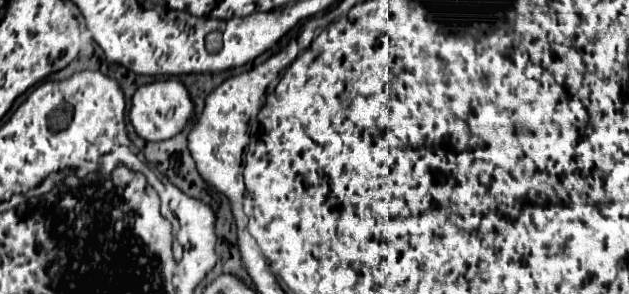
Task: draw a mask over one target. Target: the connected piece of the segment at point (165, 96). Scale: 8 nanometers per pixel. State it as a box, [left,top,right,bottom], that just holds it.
[130,79,194,141]

